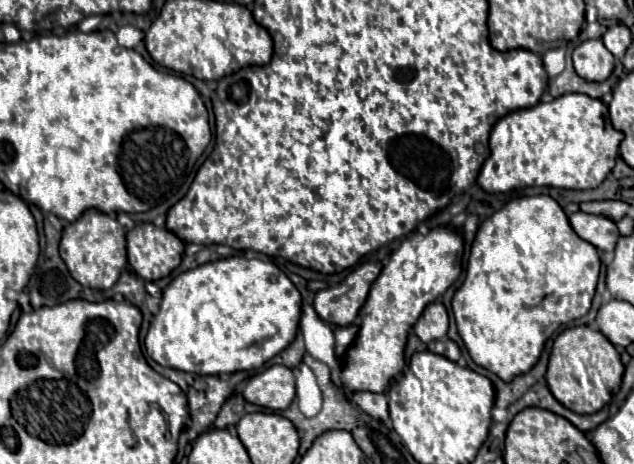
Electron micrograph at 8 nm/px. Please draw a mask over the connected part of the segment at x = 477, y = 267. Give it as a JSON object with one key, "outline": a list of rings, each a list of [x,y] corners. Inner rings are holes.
{"outline":[[[520,197],[504,205],[480,225],[466,279],[452,299],[458,333],[472,361],[504,381],[528,373],[546,339],[562,323],[588,313],[600,265],[598,249],[576,235],[552,197]]]}

